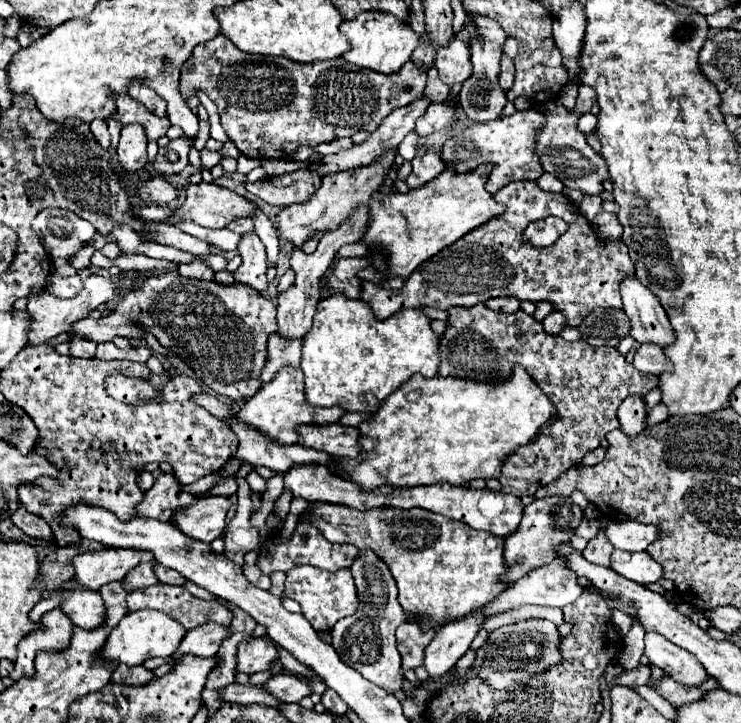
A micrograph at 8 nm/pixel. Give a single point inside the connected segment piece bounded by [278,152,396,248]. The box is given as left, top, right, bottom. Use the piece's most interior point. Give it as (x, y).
(341, 192)

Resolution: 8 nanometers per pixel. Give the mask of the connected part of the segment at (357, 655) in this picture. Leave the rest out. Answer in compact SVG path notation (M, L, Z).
M360 550L350 570L356 580L360 606L356 614L336 622L336 626L332 628L332 646L342 662L358 670L368 682L394 694L404 686L404 674L400 668L402 660L396 650L396 638L394 638L396 628L404 620L404 610L396 598L398 596L396 582L386 562L372 550Z

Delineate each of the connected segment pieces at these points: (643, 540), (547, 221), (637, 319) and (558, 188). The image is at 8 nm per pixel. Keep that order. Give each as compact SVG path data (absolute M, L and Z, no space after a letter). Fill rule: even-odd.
M636 520L626 522L610 522L606 528L608 540L614 548L626 550L626 552L640 552L646 550L648 544L660 538L660 530L652 524L640 524Z
M548 216L524 230L524 242L532 246L552 246L552 242L556 242L556 238L564 234L564 230L568 230L568 224L562 218Z
M626 278L620 284L624 312L630 318L630 336L638 344L656 344L666 348L674 344L676 336L658 298L640 284L638 278Z
M545 172L536 180L538 182L538 186L542 188L544 191L559 193L563 190L564 184L561 180L558 180L557 176L552 176L552 174Z

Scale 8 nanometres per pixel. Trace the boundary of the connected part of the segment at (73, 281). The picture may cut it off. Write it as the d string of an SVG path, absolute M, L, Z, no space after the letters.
M52 274L48 278L48 288L50 294L62 296L62 298L74 298L82 290L82 280L78 276L72 278L60 278L58 274Z

